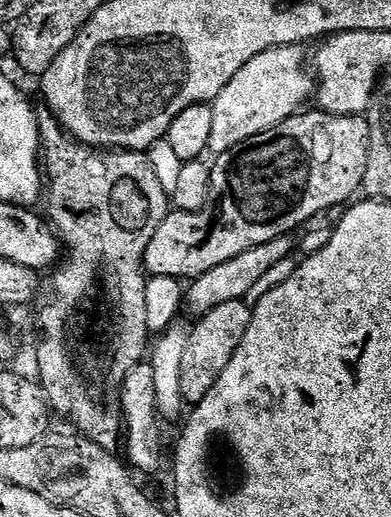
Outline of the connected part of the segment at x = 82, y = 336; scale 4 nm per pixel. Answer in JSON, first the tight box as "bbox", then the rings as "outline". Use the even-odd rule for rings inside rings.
{"bbox":[36,114,170,454],"outline":[[[44,114],[39,117],[40,122],[40,151],[42,153],[42,168],[52,181],[46,184],[46,200],[48,196],[48,216],[50,227],[62,241],[62,248],[66,255],[51,269],[46,291],[39,297],[40,313],[36,320],[40,323],[40,345],[36,348],[36,368],[40,371],[38,383],[50,405],[51,411],[65,416],[73,424],[79,435],[85,436],[90,442],[102,446],[102,450],[116,454],[122,448],[122,413],[120,410],[120,388],[124,384],[126,374],[134,370],[134,366],[141,363],[146,356],[146,345],[150,336],[146,329],[146,273],[144,271],[144,251],[150,246],[150,238],[154,238],[154,230],[162,226],[162,222],[170,211],[170,193],[162,188],[151,165],[149,157],[144,152],[129,152],[127,150],[90,150],[88,145],[79,142],[65,132],[64,127],[56,121],[55,116]],[[88,320],[96,328],[88,332]]]}

